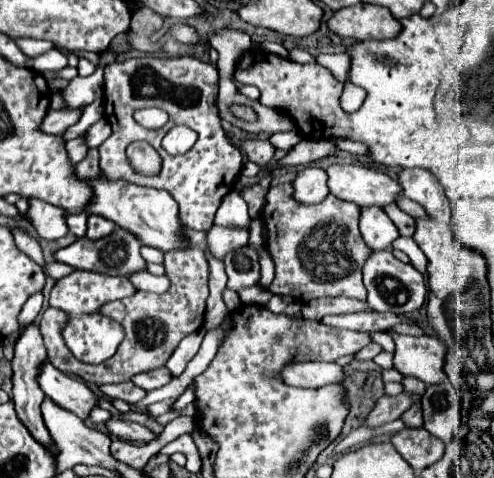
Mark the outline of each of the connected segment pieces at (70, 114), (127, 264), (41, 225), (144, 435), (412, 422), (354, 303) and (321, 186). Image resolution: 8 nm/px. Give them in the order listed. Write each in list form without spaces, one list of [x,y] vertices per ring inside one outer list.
[[[76,108],[76,110],[50,110],[46,116],[44,116],[44,122],[42,122],[42,130],[48,132],[48,134],[56,134],[56,136],[62,136],[70,126],[74,126],[80,116],[82,116],[82,108]]]
[[[116,228],[116,232],[112,232],[112,236],[106,236],[104,240],[78,238],[74,244],[58,250],[54,254],[54,260],[62,262],[62,264],[68,264],[76,270],[100,272],[100,274],[110,274],[110,276],[130,276],[130,274],[146,270],[146,262],[140,256],[140,248],[142,248],[142,244],[130,232],[124,232],[122,228]]]
[[[30,200],[28,216],[40,238],[56,240],[68,234],[68,224],[66,224],[68,212],[64,208],[58,208],[40,200]]]
[[[110,418],[108,422],[106,422],[106,426],[108,426],[108,430],[114,434],[114,436],[118,436],[118,438],[122,438],[122,440],[132,440],[132,442],[152,442],[152,440],[156,440],[158,436],[152,432],[152,430],[148,430],[146,426],[140,426],[140,424],[136,424],[136,422],[128,422],[128,420],[122,420],[122,418]]]
[[[414,404],[410,410],[406,410],[400,418],[406,428],[420,428],[422,426],[422,412],[420,412],[420,404]]]
[[[318,298],[302,304],[302,316],[308,320],[322,320],[326,314],[360,312],[360,310],[370,310],[370,306],[366,302],[350,298]]]
[[[306,166],[304,170],[298,170],[292,188],[294,188],[294,200],[298,204],[318,204],[328,196],[328,186],[326,186],[326,172],[316,166]]]

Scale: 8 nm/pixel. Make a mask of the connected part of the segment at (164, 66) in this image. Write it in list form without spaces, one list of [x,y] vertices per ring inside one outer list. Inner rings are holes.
[[[132,58],[126,62],[114,62],[104,70],[104,116],[112,126],[112,136],[98,148],[100,168],[108,180],[126,180],[136,186],[168,190],[180,206],[180,220],[192,230],[208,230],[214,224],[216,210],[222,198],[234,190],[236,178],[242,170],[242,152],[228,142],[218,110],[218,70],[216,66],[202,62],[198,58]],[[144,106],[156,106],[168,112],[168,122],[158,130],[146,130],[138,126],[132,118],[134,110]],[[184,124],[196,130],[196,144],[182,156],[170,156],[160,148],[164,134],[172,128]],[[144,140],[162,156],[162,172],[158,176],[138,176],[128,166],[126,146]]]

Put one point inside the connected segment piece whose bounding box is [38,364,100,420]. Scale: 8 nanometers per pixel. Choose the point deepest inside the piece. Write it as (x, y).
(73, 395)

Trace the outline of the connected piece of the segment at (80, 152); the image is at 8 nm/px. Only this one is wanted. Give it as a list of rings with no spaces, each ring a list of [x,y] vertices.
[[[82,134],[82,136],[74,138],[74,140],[68,140],[68,142],[66,142],[66,150],[68,150],[68,156],[70,156],[72,164],[78,164],[78,160],[84,158],[84,156],[86,156],[86,150],[88,150],[88,146],[86,146],[86,136]]]

